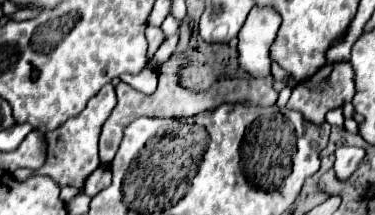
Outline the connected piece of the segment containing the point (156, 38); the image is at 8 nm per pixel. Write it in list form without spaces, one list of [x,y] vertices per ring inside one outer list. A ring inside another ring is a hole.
[[[147,26],[145,38],[147,38],[147,42],[149,42],[149,48],[147,48],[147,60],[151,60],[151,58],[153,58],[153,54],[157,52],[157,48],[163,44],[165,36],[163,36],[161,28],[153,28],[153,26]]]

